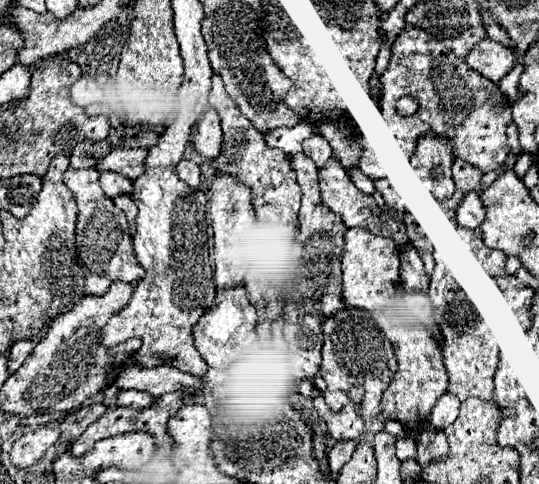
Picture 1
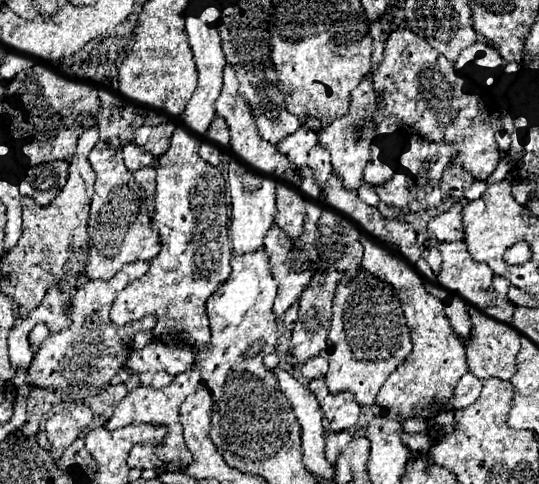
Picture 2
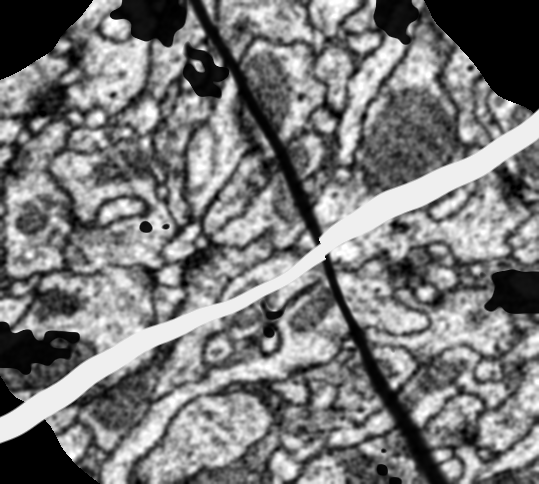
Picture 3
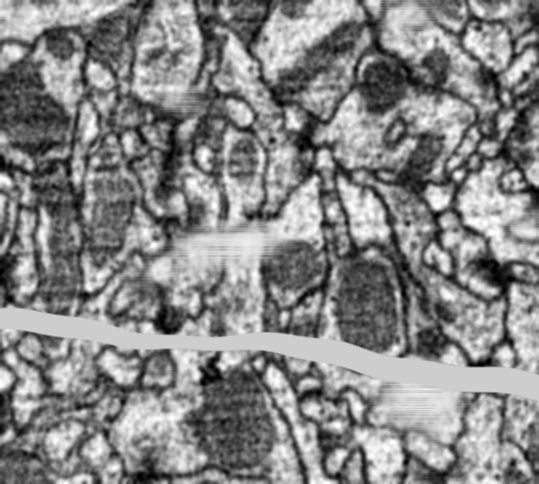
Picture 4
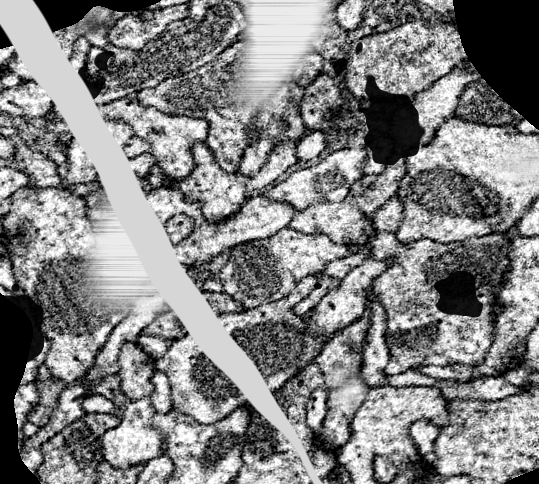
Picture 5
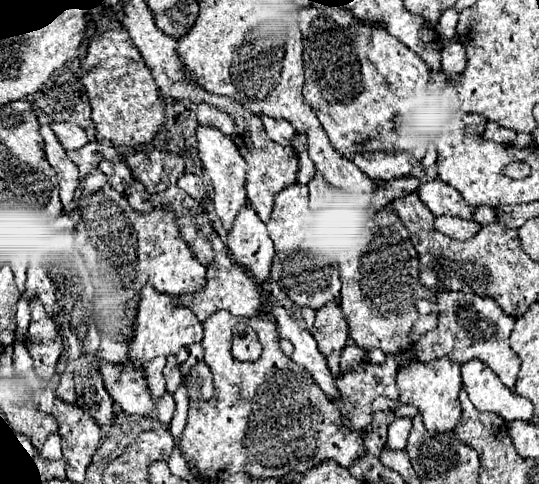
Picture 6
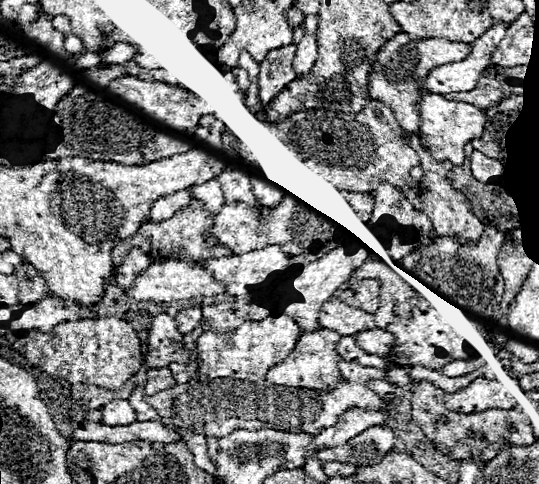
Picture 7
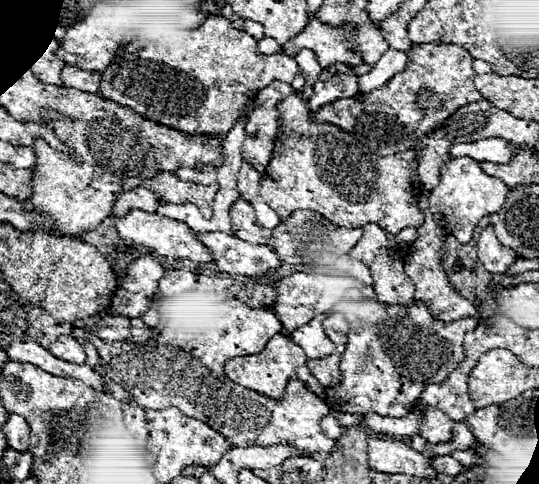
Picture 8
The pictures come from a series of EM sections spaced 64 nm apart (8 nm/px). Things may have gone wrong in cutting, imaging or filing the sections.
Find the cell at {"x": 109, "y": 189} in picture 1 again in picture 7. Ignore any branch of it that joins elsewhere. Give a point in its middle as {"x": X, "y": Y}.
{"x": 158, "y": 379}

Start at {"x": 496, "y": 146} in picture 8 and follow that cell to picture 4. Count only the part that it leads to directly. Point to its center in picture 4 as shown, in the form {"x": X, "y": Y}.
{"x": 439, "y": 459}

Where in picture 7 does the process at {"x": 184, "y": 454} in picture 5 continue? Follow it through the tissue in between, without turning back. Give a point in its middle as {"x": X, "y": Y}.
{"x": 397, "y": 82}

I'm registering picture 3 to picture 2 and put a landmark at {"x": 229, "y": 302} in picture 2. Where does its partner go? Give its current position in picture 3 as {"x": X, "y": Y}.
{"x": 343, "y": 254}

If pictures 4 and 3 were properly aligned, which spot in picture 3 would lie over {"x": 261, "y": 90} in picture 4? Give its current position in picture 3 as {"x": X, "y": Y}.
{"x": 177, "y": 345}

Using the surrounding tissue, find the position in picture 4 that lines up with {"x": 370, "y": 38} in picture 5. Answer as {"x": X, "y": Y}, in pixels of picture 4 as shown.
{"x": 134, "y": 72}

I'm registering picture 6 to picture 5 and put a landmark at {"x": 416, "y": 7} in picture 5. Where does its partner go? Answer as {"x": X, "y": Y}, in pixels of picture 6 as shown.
{"x": 67, "y": 73}

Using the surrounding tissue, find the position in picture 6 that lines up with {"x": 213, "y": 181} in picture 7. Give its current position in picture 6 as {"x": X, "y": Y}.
{"x": 315, "y": 172}

